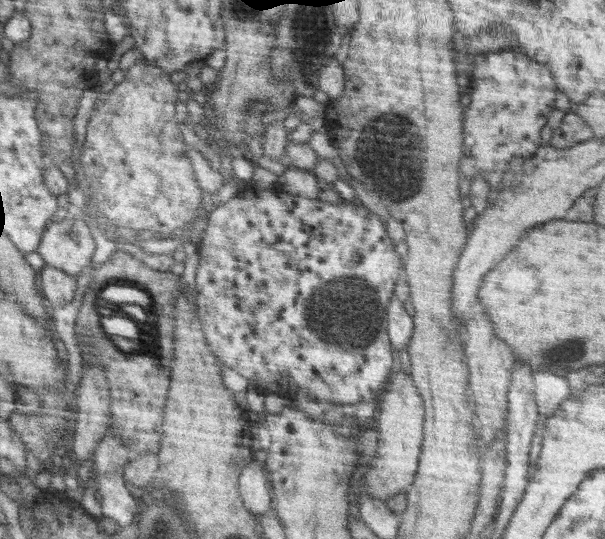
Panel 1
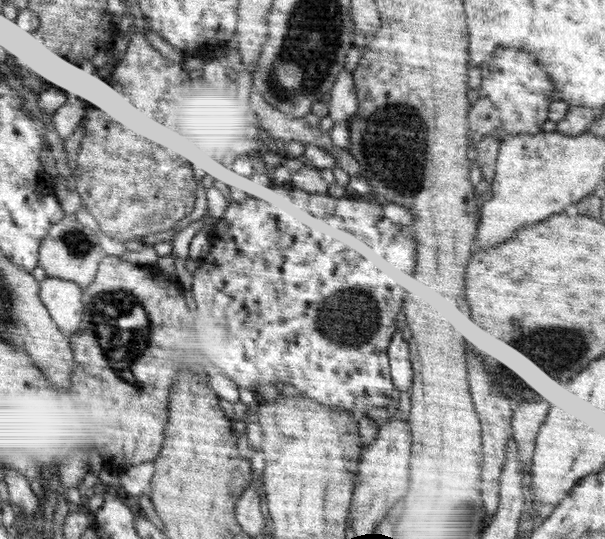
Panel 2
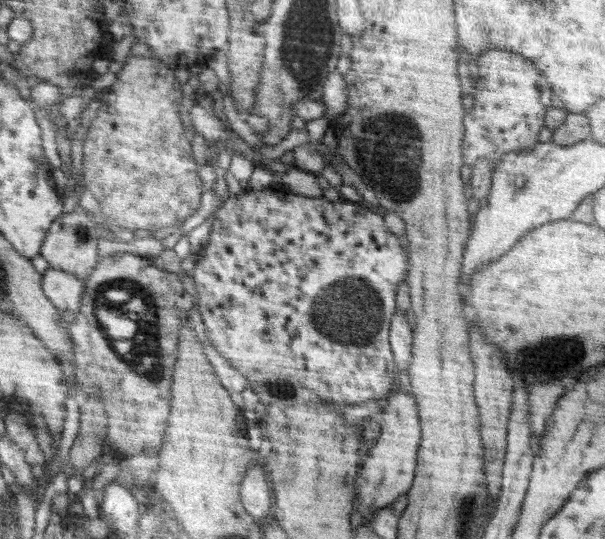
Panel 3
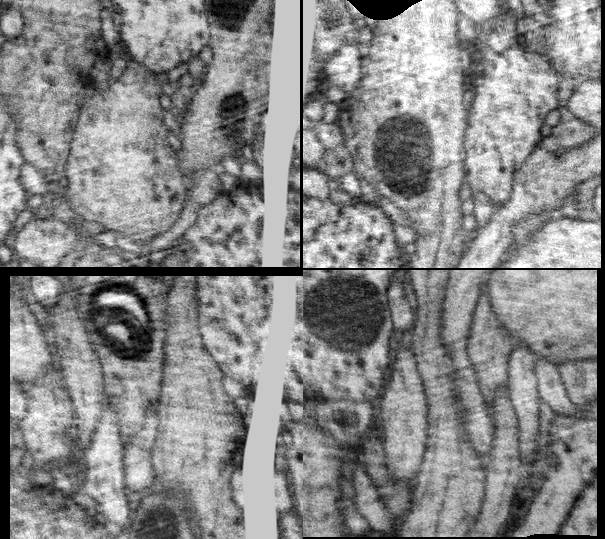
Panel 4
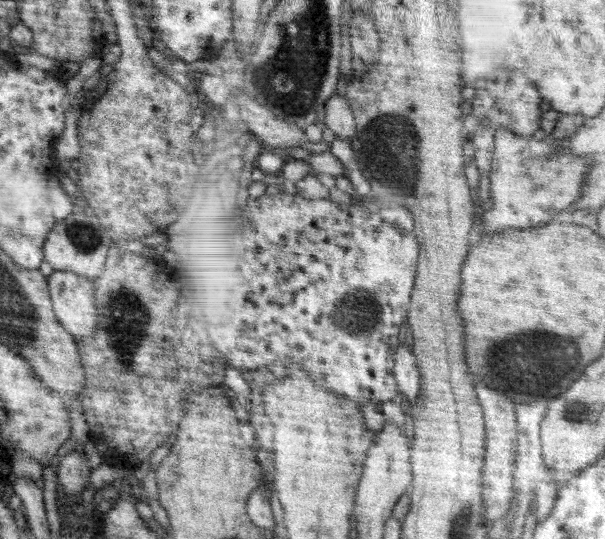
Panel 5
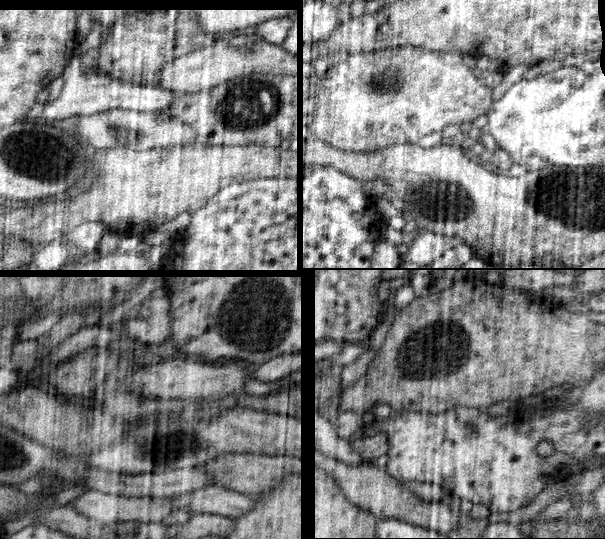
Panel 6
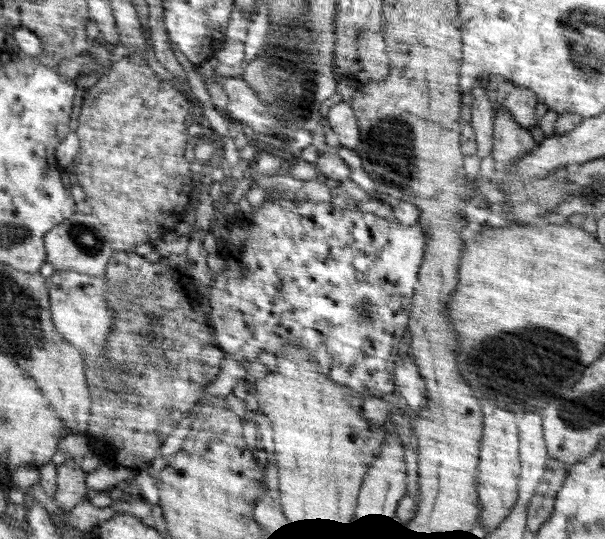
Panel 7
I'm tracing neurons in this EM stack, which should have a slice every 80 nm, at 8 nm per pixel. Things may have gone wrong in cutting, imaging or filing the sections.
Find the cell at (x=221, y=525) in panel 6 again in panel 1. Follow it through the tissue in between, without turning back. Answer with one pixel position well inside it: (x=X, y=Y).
(x=551, y=391)

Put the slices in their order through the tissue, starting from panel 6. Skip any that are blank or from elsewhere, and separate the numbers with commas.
6, 4, 1, 3, 2, 5, 7

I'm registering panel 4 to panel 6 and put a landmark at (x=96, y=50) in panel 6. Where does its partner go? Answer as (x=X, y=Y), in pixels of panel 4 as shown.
(x=60, y=464)

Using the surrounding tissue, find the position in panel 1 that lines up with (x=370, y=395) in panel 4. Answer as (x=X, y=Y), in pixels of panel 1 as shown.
(x=368, y=397)

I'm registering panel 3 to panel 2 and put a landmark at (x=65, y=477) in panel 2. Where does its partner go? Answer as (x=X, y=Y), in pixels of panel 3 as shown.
(x=70, y=469)

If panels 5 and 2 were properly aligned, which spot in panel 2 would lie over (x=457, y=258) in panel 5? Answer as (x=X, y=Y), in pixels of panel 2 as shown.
(x=461, y=253)

